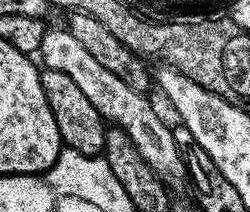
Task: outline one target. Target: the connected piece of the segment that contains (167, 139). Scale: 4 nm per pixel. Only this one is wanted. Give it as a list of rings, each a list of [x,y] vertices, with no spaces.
[[[68,29],[46,30],[41,42],[39,59],[42,64],[45,62],[46,68],[59,69],[59,73],[67,73],[67,77],[71,77],[71,81],[75,81],[75,85],[83,89],[87,101],[91,101],[91,105],[99,109],[102,119],[114,127],[121,127],[123,133],[131,137],[143,161],[151,165],[151,169],[170,192],[176,193],[187,187],[189,171],[185,167],[185,159],[181,155],[179,145],[175,145],[173,127],[161,120],[160,113],[153,108],[152,101],[148,99],[150,96],[146,92],[131,89],[125,82],[119,81],[115,73],[103,69],[103,65],[99,65],[99,61],[95,61],[95,57],[91,57],[91,53],[87,53],[87,49],[79,45],[79,41],[75,41]]]

